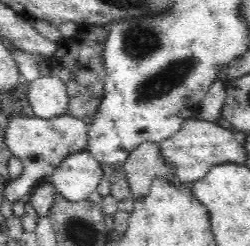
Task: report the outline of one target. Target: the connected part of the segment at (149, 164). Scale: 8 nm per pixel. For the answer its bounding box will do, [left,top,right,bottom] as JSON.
[121,141,177,200]

